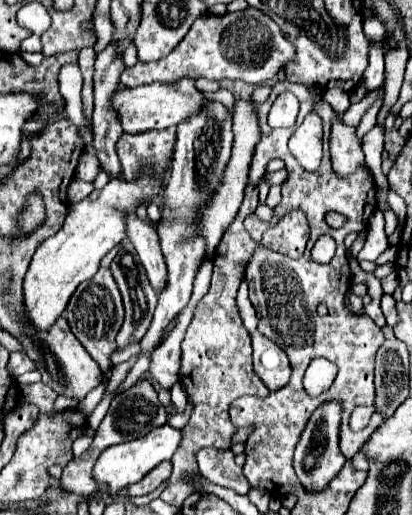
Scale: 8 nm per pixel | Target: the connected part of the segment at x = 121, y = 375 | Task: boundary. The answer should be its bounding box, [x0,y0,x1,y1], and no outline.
[104,355,138,395]

